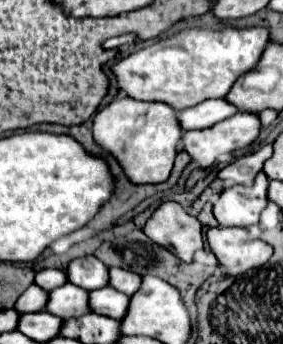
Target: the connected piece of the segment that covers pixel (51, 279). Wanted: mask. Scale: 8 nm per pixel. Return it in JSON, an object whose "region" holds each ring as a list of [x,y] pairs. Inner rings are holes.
{"region":[[[45,268],[45,270],[39,270],[37,276],[35,276],[35,284],[39,288],[45,288],[47,292],[57,288],[57,286],[63,286],[67,282],[67,276],[63,270],[57,270],[57,268]]]}

